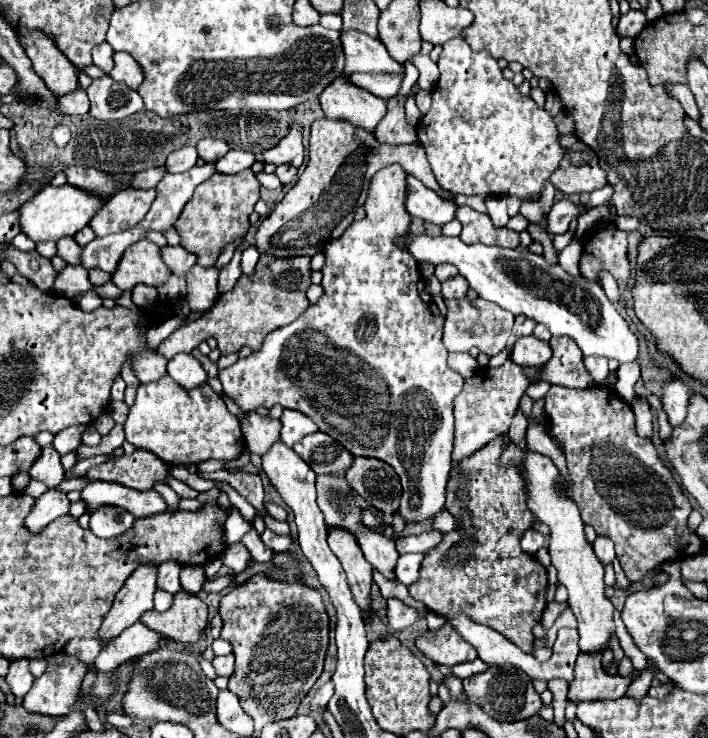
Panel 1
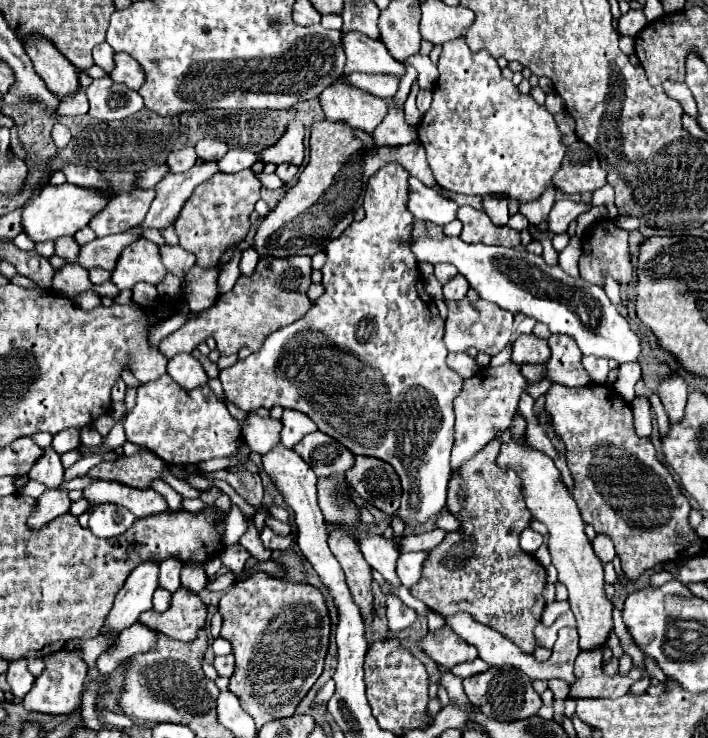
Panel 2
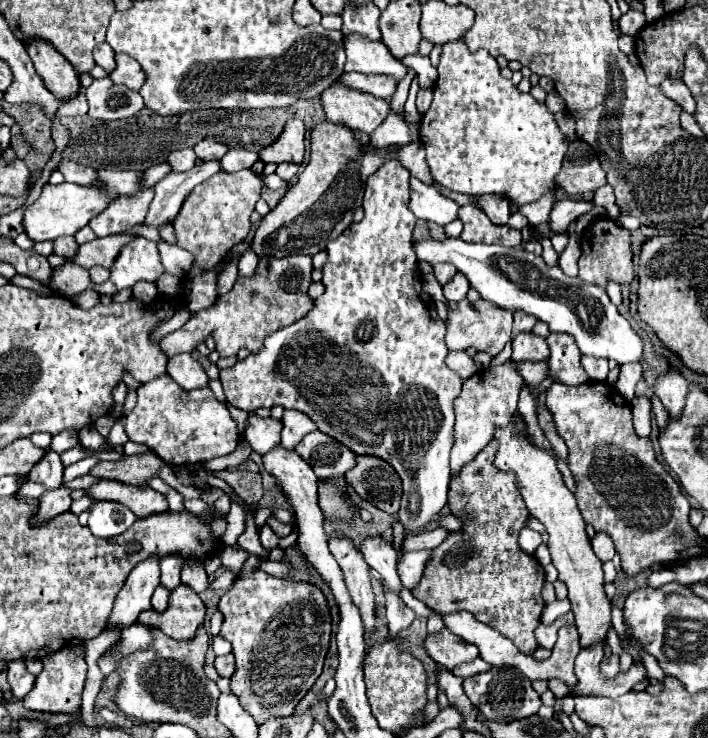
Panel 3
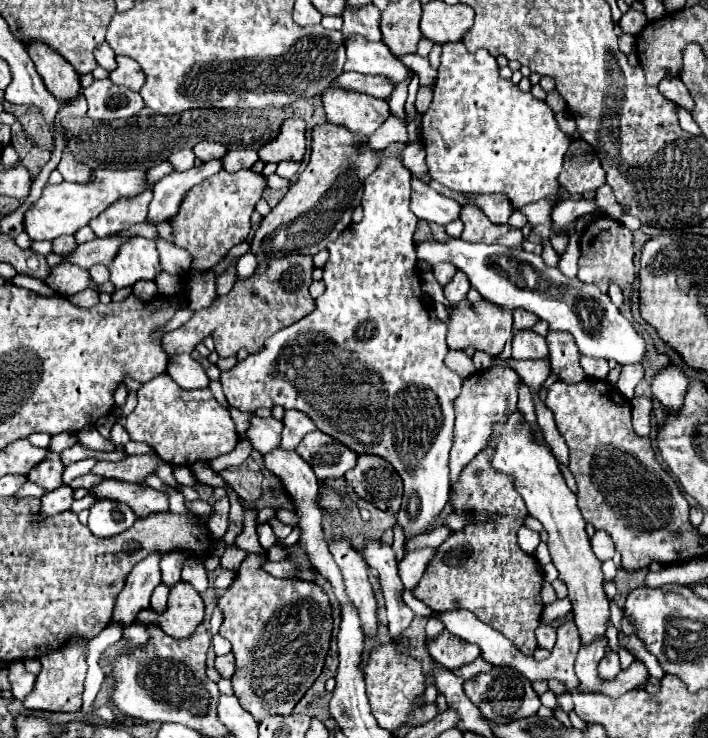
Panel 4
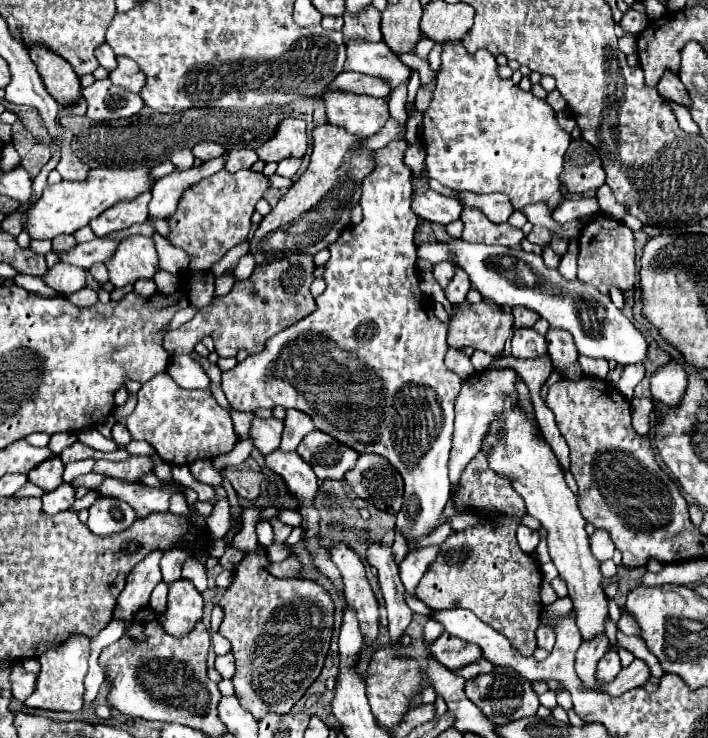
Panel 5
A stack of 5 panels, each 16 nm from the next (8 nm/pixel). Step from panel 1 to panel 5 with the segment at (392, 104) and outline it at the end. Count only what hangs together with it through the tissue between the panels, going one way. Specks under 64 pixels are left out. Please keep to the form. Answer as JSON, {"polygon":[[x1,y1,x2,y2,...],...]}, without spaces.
{"polygon":[[390,118,374,136,360,142,360,146,368,148,368,150,378,150,378,148,384,148,388,142,394,142,394,140,400,140,400,138,406,140,406,126,396,122,394,118]]}

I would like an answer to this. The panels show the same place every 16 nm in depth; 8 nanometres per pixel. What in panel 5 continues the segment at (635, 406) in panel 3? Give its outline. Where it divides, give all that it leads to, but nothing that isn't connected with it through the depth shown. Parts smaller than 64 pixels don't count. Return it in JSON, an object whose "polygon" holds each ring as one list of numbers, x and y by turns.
{"polygon":[[632,398,630,406,632,406,632,424,634,424,636,432,642,434,642,436,648,436,648,432,650,432,650,414,654,410,652,398]]}

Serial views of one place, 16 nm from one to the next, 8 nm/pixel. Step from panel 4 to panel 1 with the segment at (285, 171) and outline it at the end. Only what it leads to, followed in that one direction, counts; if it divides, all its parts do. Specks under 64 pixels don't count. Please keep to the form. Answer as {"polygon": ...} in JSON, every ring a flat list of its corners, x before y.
{"polygon":[[284,164,284,166,278,166,274,174,276,174,278,180,282,182,282,186,286,186,286,184,290,184,290,182,294,180,294,176,298,174,298,170,292,168,292,166,286,166,286,164]]}

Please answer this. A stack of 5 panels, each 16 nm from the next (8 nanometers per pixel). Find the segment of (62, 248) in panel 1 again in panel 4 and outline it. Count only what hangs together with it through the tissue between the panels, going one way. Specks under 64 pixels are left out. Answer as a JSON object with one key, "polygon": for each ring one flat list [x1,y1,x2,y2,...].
{"polygon":[[58,236,56,240,54,240,54,252,58,254,58,256,68,256,68,254,72,254,76,250,76,240,74,240,74,236]]}

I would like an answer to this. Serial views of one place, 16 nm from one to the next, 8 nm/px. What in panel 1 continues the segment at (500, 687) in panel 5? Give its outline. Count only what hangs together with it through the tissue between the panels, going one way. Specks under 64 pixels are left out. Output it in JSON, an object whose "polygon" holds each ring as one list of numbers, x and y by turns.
{"polygon":[[490,666,486,672,480,672,476,676,464,678,464,692,466,696,474,702,480,704,480,708,492,716,498,722,516,722,516,720,526,720,538,714,538,710,542,708,542,700,540,694,532,688,532,678,524,672,518,672,514,668,498,668,498,666]]}

